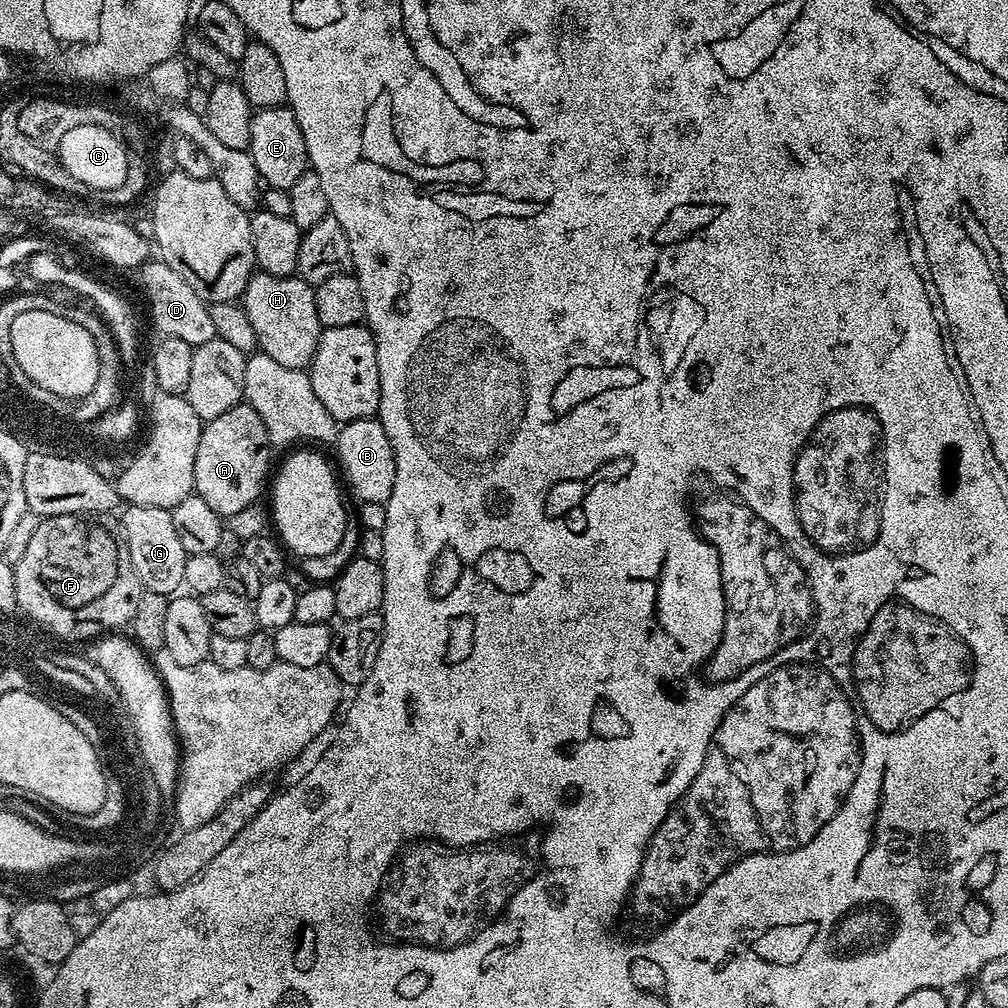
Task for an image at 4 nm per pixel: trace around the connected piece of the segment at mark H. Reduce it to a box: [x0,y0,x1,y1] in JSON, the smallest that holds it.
[242,271,322,370]

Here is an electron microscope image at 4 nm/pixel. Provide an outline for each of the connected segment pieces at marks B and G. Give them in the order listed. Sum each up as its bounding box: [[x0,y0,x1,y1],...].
[[334,419,396,504],[118,505,188,597]]

